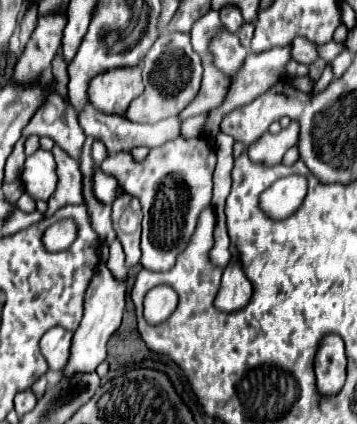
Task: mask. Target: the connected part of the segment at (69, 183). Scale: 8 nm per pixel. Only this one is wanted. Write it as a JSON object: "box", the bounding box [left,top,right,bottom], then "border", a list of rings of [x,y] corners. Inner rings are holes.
{"box":[47,147,83,217],"border":[[[53,147],[53,155],[57,161],[57,175],[59,175],[59,183],[55,193],[49,199],[49,209],[47,209],[47,217],[53,215],[57,209],[69,205],[69,203],[83,203],[83,195],[81,195],[81,171],[79,165],[73,157],[69,157],[61,147]]]}

